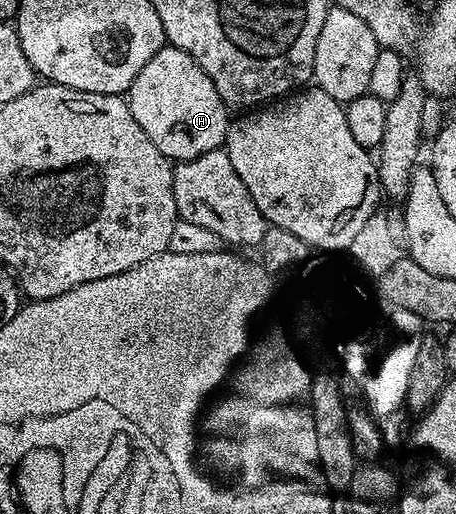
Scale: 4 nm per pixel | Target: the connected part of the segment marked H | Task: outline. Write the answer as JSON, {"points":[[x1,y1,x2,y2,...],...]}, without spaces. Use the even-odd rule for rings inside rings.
{"points":[[163,45,154,54,152,61,148,61,144,69,140,69,136,81,132,81,128,102,132,117,136,117,136,125,140,125,144,133,148,133,152,145,156,145,156,149,160,149,160,153,171,161,195,159,209,151,219,150,226,142,228,108,220,93,216,93,216,85,212,85,208,73,204,73,204,69,200,69,200,65,196,65,196,61,192,61,192,57,180,49]]}

